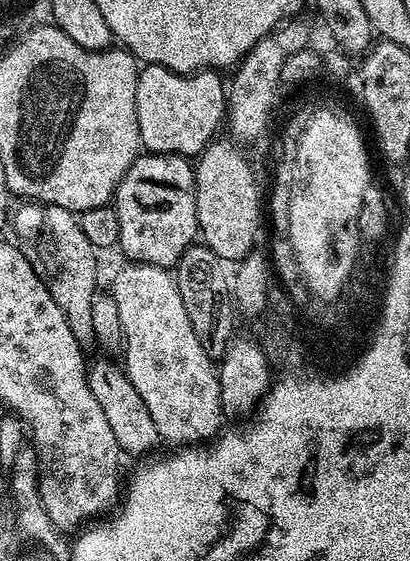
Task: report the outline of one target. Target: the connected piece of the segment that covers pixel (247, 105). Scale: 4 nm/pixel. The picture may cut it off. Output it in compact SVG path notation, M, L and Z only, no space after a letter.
M289 19L272 29L267 36L253 45L253 50L236 66L237 74L227 85L227 129L238 142L253 141L265 133L273 104L277 101L277 85L282 84L281 72L287 55L310 48L309 25L302 19Z

